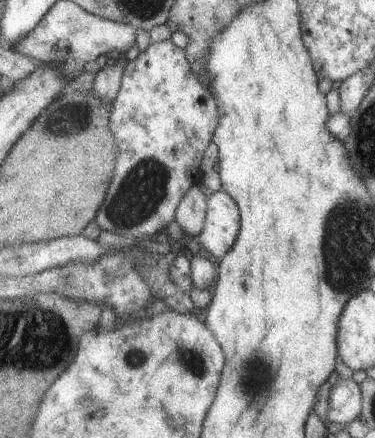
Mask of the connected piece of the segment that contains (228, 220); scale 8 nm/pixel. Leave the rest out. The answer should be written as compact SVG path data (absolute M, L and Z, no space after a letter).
M220 189L207 197L207 212L202 233L197 240L202 250L213 259L222 259L232 246L241 228L239 207L233 197Z

